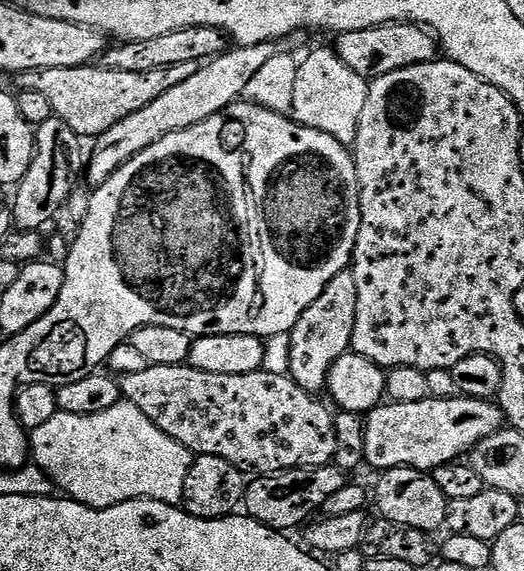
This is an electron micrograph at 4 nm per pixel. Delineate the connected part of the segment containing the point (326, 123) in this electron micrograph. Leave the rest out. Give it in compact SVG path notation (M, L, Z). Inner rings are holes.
M318 48L297 67L291 117L304 127L316 128L336 141L352 146L359 134L361 113L368 100L369 81L344 64L333 49Z

